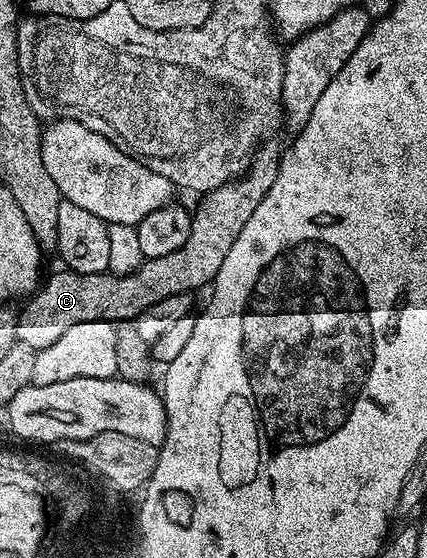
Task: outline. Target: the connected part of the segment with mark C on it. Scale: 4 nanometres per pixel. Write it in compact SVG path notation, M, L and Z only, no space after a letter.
M271 137L260 146L259 150L251 157L251 166L247 168L246 175L232 179L230 183L221 185L217 189L206 192L199 203L199 208L191 215L191 232L181 249L173 253L167 253L165 257L156 259L144 259L142 265L128 275L78 275L76 271L59 269L56 275L48 274L45 282L26 300L27 303L18 312L19 324L17 325L17 337L19 342L29 345L35 352L53 345L53 341L59 340L72 325L81 325L81 321L134 321L145 309L157 305L157 301L165 301L174 295L195 293L198 287L206 288L214 284L217 273L221 269L225 257L229 257L229 249L233 249L233 241L237 241L241 229L245 229L249 217L253 217L257 205L261 205L261 197L269 193L269 185L277 181L279 161L281 158L281 146L278 138Z

